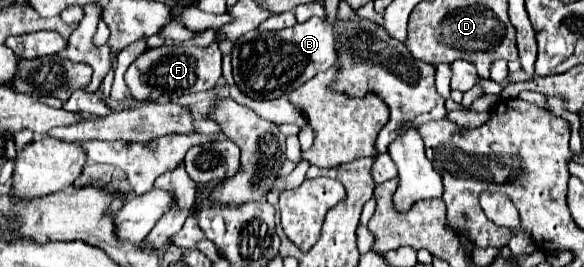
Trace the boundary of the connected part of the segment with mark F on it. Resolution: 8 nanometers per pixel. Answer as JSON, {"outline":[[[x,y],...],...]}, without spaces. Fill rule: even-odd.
{"outline":[[[212,42],[206,48],[198,46],[160,46],[146,50],[138,60],[134,60],[126,74],[126,86],[134,100],[138,102],[168,102],[176,96],[194,94],[202,90],[210,90],[216,86],[222,76],[222,56],[218,50],[218,42]]]}

